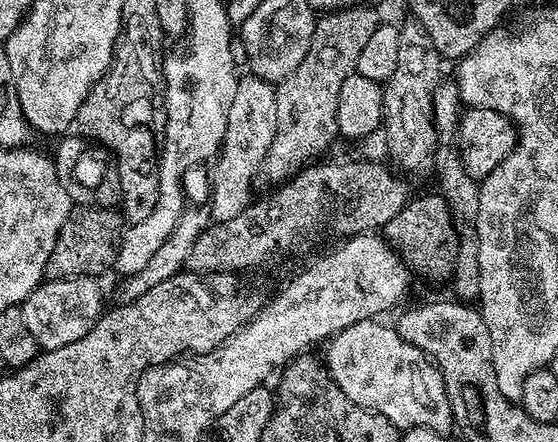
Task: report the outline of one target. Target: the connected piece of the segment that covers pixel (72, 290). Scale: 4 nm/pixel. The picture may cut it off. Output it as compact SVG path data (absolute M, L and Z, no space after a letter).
M61 276L48 279L35 288L33 294L29 294L29 298L21 305L23 317L29 334L33 334L40 349L69 346L69 342L77 342L77 338L85 338L85 334L89 334L91 327L98 322L105 311L103 292L99 289L99 283L100 281L94 276Z

